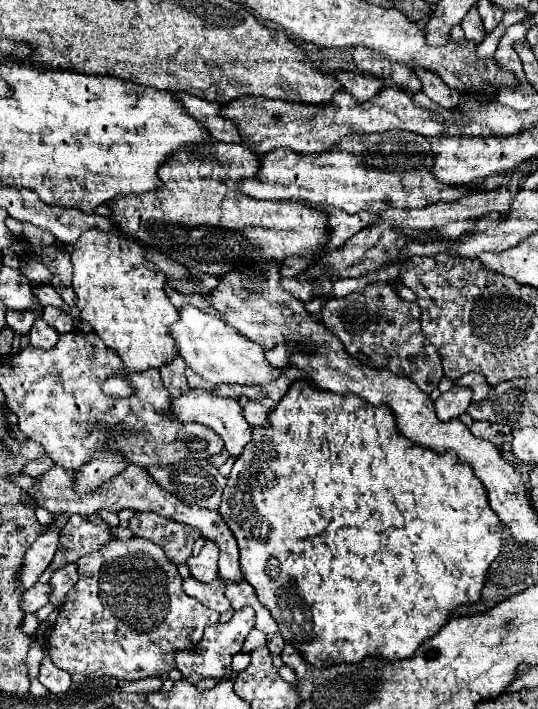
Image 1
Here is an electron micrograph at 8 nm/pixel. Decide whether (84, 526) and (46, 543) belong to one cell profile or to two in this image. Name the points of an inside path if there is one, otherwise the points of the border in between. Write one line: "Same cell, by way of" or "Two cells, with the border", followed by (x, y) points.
Two cells, with the border (39, 582), (40, 575), (48, 568), (56, 554), (57, 548), (60, 546), (62, 527), (68, 522), (71, 514)

